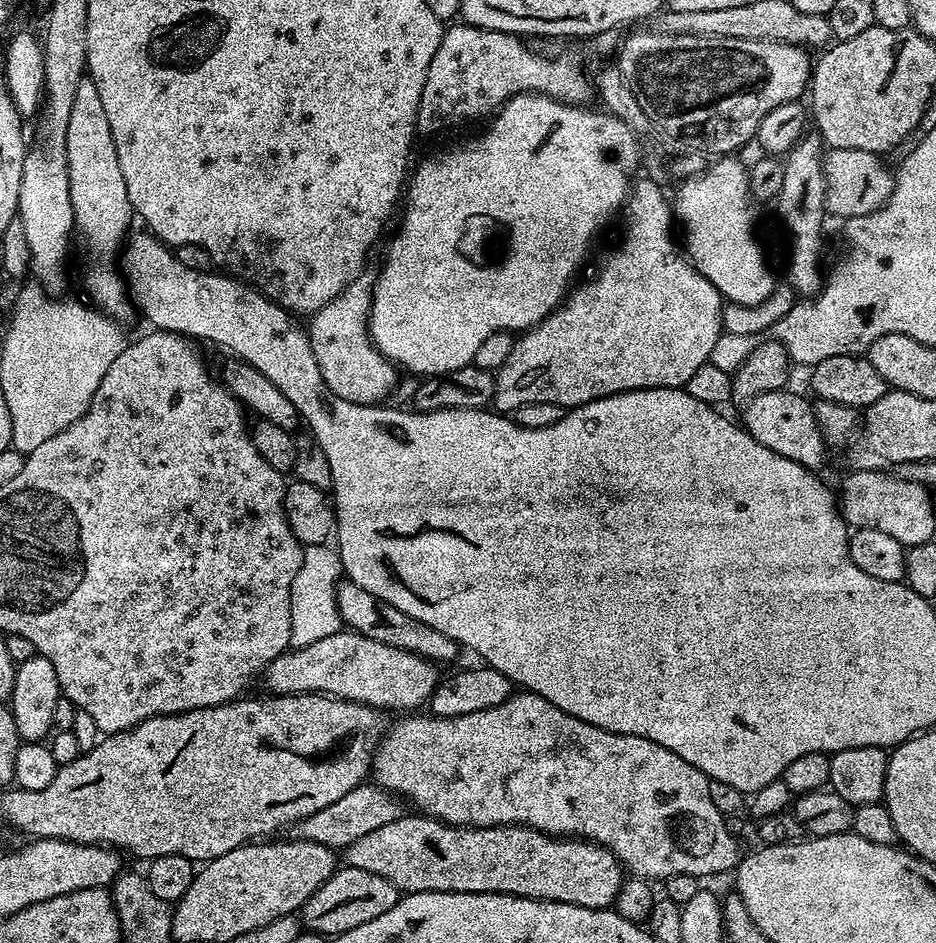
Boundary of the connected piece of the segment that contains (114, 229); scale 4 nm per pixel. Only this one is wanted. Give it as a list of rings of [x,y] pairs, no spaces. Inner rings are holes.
[[[85,78],[78,82],[78,90],[74,90],[74,103],[70,109],[70,123],[66,126],[66,166],[68,167],[68,181],[70,182],[70,202],[72,203],[72,219],[74,221],[75,231],[78,236],[84,239],[84,244],[89,248],[88,265],[84,268],[84,288],[88,291],[87,299],[101,312],[108,316],[109,319],[117,322],[125,322],[131,316],[134,316],[134,305],[132,298],[128,294],[128,285],[121,273],[112,265],[112,259],[117,259],[118,253],[121,251],[122,245],[125,243],[126,237],[129,235],[132,220],[134,221],[134,213],[132,211],[132,203],[130,202],[130,194],[126,194],[126,178],[122,178],[122,166],[118,166],[118,150],[114,150],[114,134],[110,134],[110,118],[106,118],[106,110],[102,107],[102,98],[98,95],[98,86],[94,86],[91,78]]]

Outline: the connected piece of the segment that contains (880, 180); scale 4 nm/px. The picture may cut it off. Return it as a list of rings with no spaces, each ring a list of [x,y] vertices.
[[[828,148],[823,159],[824,181],[828,183],[826,212],[829,217],[840,216],[841,221],[862,217],[882,207],[893,193],[895,175],[886,168],[877,153],[866,150]]]

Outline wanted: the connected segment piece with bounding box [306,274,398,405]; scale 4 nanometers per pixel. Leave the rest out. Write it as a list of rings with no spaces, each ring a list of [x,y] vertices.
[[[362,274],[338,298],[326,302],[322,310],[313,312],[307,321],[310,346],[314,350],[314,358],[320,367],[326,386],[338,398],[346,398],[346,402],[355,404],[379,405],[392,392],[396,384],[398,369],[372,344],[372,336],[368,333],[368,315],[372,309],[373,277]]]

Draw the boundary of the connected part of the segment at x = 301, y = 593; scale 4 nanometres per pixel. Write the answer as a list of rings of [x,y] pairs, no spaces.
[[[305,550],[302,554],[302,566],[298,566],[298,574],[294,574],[294,582],[290,586],[290,645],[292,648],[310,646],[322,638],[330,638],[330,634],[338,634],[342,630],[340,611],[336,605],[336,585],[342,579],[344,567],[340,561],[339,551]]]

